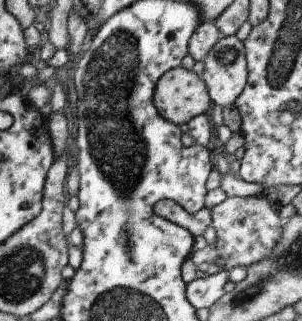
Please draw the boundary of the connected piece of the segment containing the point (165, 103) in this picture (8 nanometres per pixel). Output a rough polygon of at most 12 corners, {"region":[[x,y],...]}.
{"region":[[179,66],[158,79],[152,104],[180,126],[208,114],[201,79]]}

